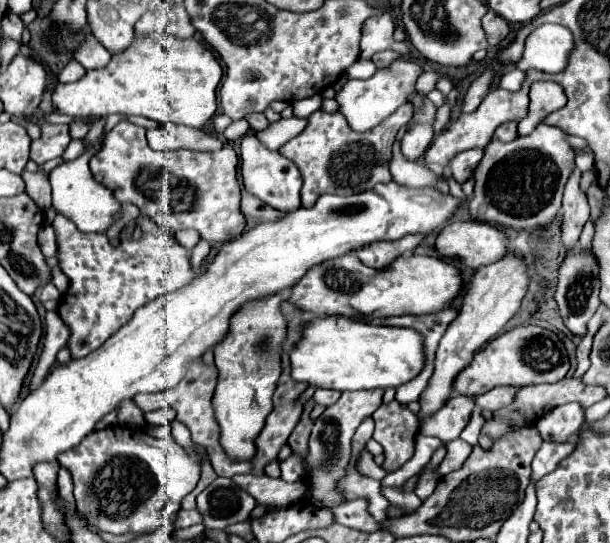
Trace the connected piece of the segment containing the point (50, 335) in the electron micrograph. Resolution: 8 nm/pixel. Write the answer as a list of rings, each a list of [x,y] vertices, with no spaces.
[[[47,312],[45,314],[45,338],[43,338],[43,352],[39,354],[39,362],[35,364],[33,368],[33,374],[31,374],[31,380],[27,384],[27,394],[33,392],[41,380],[47,376],[49,368],[53,366],[55,362],[55,354],[59,352],[59,348],[63,348],[67,344],[67,338],[69,338],[69,330],[67,326],[63,326],[61,318],[57,312]]]

